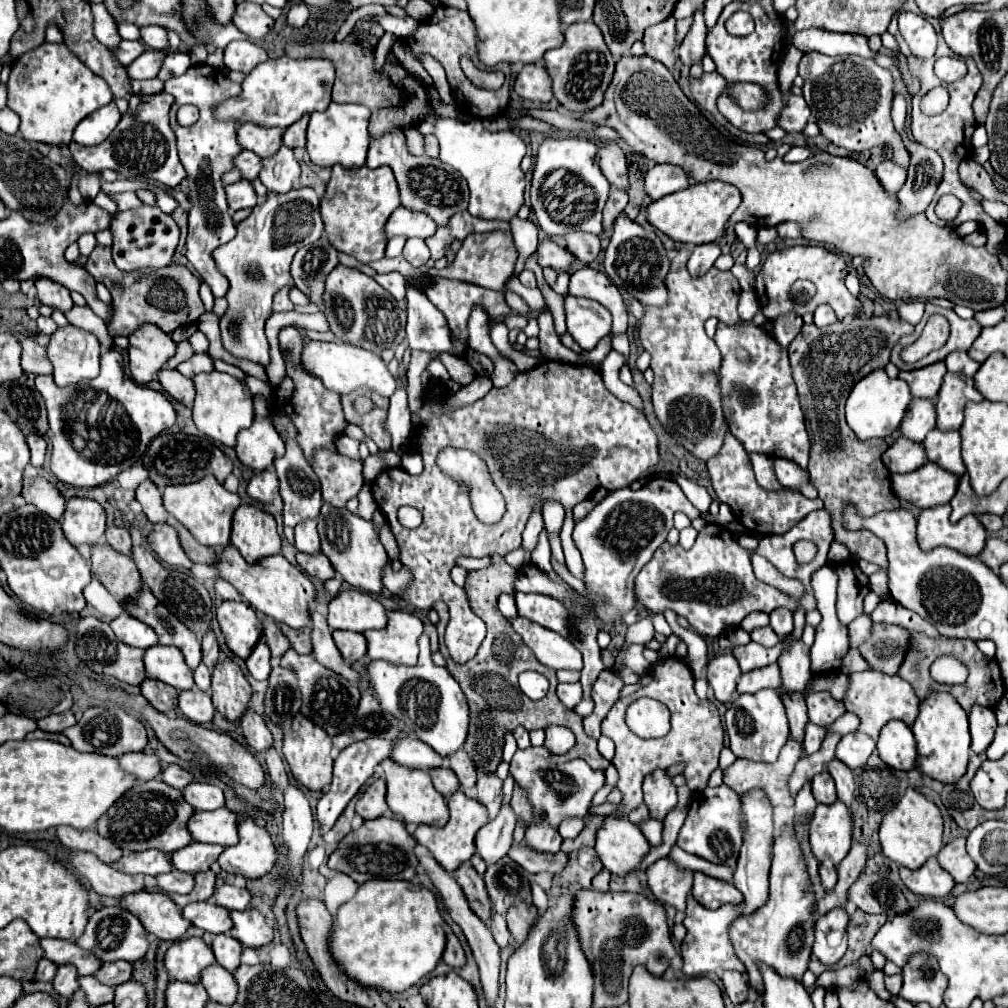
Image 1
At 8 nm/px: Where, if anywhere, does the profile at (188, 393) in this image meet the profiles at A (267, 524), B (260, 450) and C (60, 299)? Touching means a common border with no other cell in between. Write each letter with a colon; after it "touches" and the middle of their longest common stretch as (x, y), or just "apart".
A: apart
B: apart
C: apart

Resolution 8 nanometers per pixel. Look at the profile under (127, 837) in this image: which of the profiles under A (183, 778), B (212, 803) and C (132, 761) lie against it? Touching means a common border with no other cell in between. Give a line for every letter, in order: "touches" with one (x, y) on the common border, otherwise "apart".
A: touches (170, 785)
B: touches (188, 802)
C: touches (146, 781)

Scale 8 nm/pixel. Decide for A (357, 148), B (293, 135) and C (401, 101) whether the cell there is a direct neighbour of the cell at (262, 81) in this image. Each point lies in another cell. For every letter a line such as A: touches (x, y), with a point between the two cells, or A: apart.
A: touches (321, 110)
B: touches (297, 119)
C: touches (302, 58)

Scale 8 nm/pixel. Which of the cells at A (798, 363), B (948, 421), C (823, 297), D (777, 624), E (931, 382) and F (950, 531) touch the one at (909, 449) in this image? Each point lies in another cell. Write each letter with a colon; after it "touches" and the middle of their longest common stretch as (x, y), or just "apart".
A: touches (883, 463)
B: apart
C: apart
D: apart
E: apart
F: apart

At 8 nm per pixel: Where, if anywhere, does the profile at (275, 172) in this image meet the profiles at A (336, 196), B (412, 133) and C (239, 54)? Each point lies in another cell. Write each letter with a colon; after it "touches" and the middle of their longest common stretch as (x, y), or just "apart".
A: apart
B: apart
C: apart

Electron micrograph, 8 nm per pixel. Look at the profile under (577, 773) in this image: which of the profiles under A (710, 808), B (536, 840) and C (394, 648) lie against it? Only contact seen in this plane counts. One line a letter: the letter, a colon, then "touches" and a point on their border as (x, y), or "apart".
A: apart
B: touches (547, 821)
C: apart

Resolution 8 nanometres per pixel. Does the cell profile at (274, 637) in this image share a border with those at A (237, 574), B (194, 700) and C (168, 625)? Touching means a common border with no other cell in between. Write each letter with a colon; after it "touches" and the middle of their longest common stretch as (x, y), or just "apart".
A: touches (271, 619)
B: apart
C: apart

